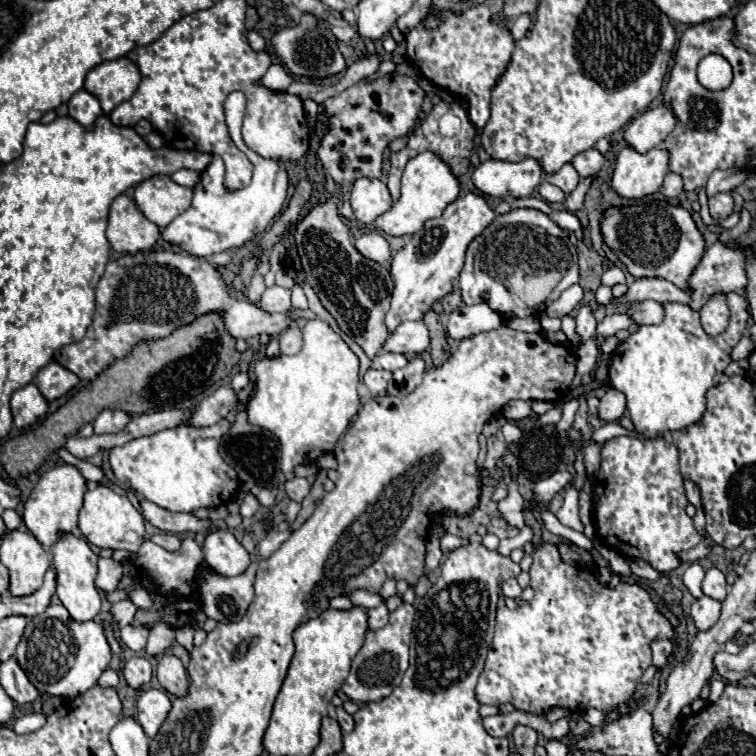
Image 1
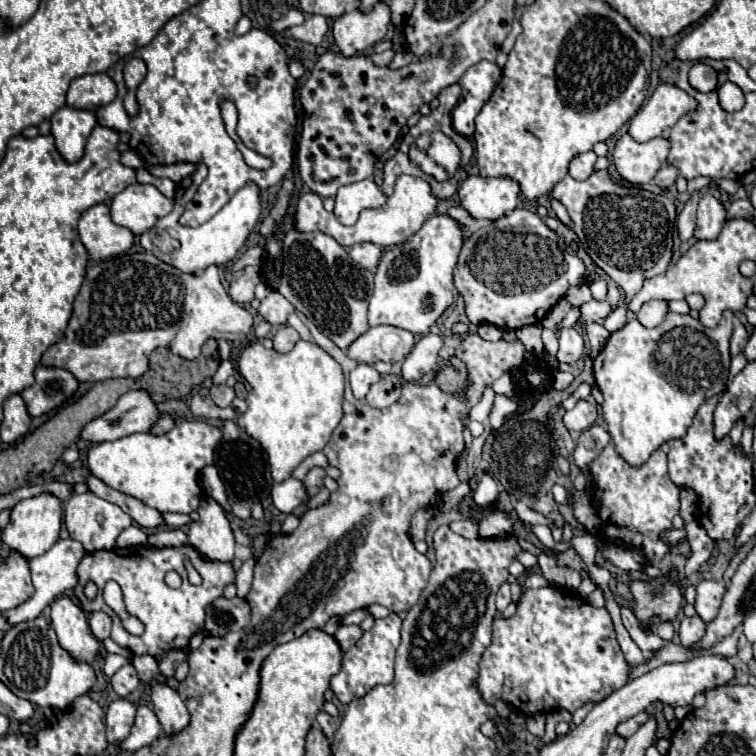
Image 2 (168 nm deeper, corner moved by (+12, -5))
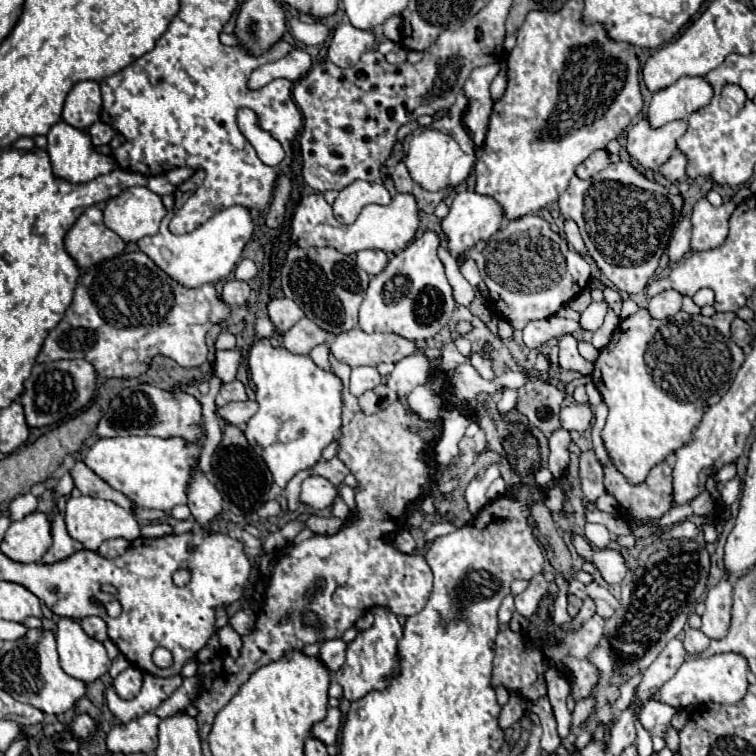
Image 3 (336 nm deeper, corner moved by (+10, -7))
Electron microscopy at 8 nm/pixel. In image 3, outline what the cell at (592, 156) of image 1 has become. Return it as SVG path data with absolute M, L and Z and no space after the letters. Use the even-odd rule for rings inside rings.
M596 150L594 154L590 154L578 168L576 168L576 176L578 178L592 178L596 176L600 170L604 170L610 164L608 152L606 150Z

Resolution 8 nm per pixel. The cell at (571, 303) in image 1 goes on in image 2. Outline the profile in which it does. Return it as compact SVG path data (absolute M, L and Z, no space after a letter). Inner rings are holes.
M584 283L568 289L564 295L564 299L568 300L572 306L580 306L582 302L589 302L593 299L588 284Z

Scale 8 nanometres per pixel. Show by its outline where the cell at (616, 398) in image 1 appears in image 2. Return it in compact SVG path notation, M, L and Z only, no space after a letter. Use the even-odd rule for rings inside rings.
M578 400L578 404L572 410L568 410L562 420L568 430L584 432L596 422L596 418L598 418L598 408L586 400Z

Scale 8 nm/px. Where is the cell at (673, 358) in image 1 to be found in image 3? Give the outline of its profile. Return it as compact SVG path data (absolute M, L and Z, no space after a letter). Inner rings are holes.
M640 308L630 318L620 320L610 344L600 350L600 356L594 362L592 382L608 406L608 420L602 430L602 440L612 462L628 482L644 482L652 466L662 462L668 452L688 444L706 408L716 404L728 392L738 368L744 362L742 348L738 348L738 344L730 338L730 324L734 318L736 314L732 312L718 312L712 318L698 314L686 316L686 320L678 326L666 326L666 320L654 320L646 308Z

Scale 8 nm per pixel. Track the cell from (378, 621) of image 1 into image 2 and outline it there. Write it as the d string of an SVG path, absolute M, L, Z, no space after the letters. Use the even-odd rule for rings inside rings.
M342 624L342 626L338 626L338 630L334 634L334 640L338 642L340 650L346 652L348 648L352 648L360 640L360 634L362 634L362 630L358 626L346 626L346 624Z

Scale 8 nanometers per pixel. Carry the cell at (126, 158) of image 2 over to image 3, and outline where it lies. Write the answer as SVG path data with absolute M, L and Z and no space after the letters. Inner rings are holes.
M60 120L58 124L54 124L50 128L46 150L50 154L54 174L58 178L64 178L64 180L70 180L70 182L90 182L96 176L102 176L102 174L112 172L112 170L118 168L111 156L102 156L92 148L92 142L90 142L90 136L88 136L86 130L74 128L74 126L66 124L64 120Z

